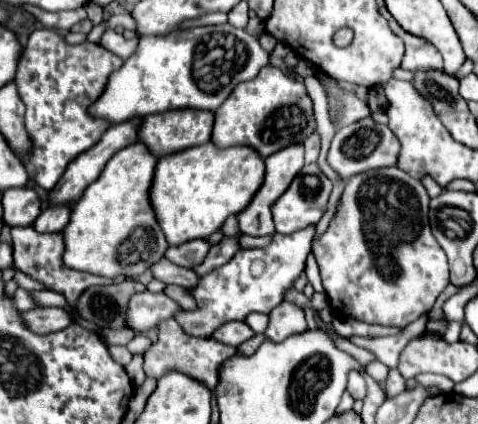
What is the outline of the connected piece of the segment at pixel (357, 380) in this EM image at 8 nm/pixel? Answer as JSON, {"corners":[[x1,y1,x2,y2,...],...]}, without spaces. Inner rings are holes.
{"corners":[[352,372,350,374,350,380,348,380,348,392,354,400,364,400,366,396,366,382,362,378,362,374,358,372]]}

